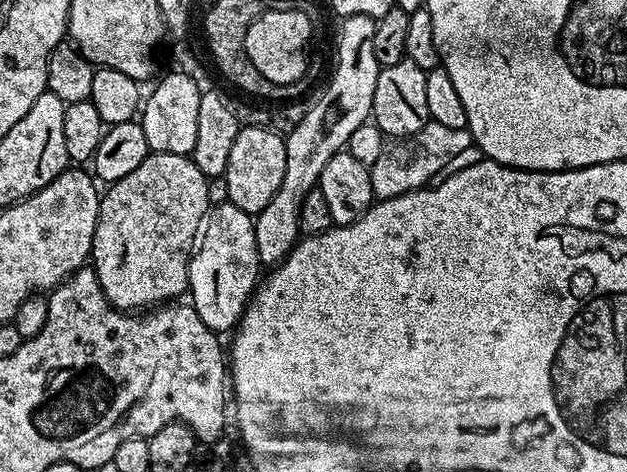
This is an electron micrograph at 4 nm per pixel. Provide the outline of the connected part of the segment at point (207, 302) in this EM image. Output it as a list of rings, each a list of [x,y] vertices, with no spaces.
[[[232,201],[211,205],[201,226],[197,248],[192,252],[187,276],[189,304],[201,315],[201,323],[213,333],[230,334],[242,319],[247,302],[261,280],[259,269],[261,262],[252,214],[241,211]]]

